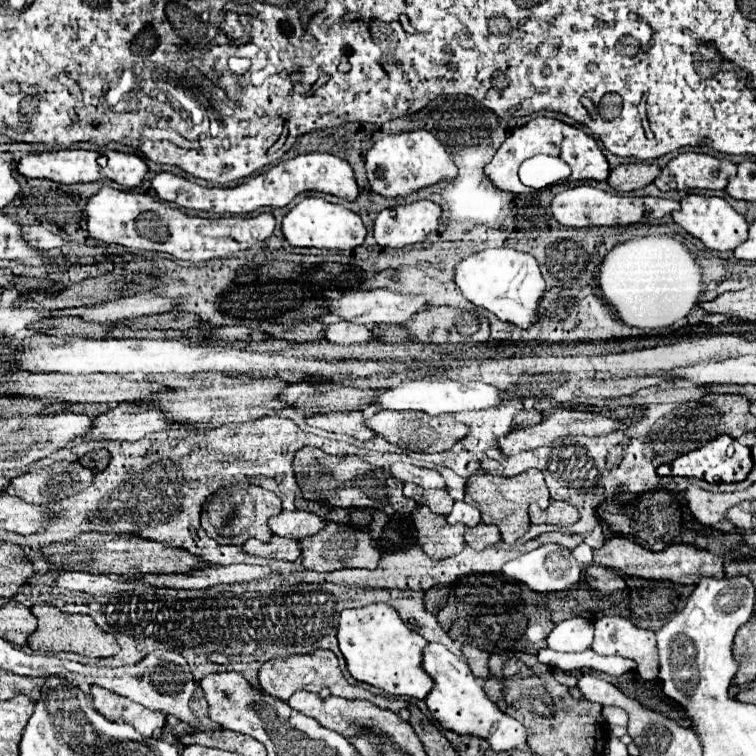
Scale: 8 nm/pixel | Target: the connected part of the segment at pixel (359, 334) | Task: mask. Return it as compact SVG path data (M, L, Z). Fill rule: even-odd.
M337 321L323 329L323 337L331 343L349 345L349 343L367 343L373 339L373 333L371 333L371 327L355 325L349 321Z

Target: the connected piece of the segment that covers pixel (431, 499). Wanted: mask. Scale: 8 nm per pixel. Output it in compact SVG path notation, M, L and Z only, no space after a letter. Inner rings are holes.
M405 483L403 495L415 499L417 505L425 505L425 507L429 507L431 511L435 511L439 515L451 513L453 503L455 503L445 489L423 489L415 483Z

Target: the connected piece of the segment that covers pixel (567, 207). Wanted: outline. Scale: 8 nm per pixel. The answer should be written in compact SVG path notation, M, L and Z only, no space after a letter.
M579 185L573 189L567 189L559 193L553 203L551 211L553 217L565 225L565 227L613 227L613 225L631 225L631 223L649 223L655 219L661 219L669 215L671 211L679 209L677 201L671 199L659 199L659 197L631 197L631 195L613 195L605 193L591 185Z

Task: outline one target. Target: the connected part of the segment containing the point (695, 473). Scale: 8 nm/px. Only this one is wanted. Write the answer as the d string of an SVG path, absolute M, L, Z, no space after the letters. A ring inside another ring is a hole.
M719 435L717 439L709 441L701 449L695 449L671 463L671 475L705 479L709 483L737 483L737 481L743 481L751 469L753 469L751 449L741 445L739 441L731 439L729 435Z

